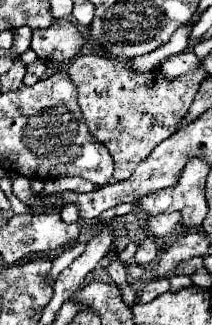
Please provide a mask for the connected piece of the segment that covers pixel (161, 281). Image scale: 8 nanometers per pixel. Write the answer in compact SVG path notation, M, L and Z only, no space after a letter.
M157 278L157 280L151 280L151 282L145 284L145 288L143 288L141 296L139 296L139 302L141 302L141 304L147 304L147 302L151 302L153 298L161 296L161 294L167 292L167 290L169 290L169 278Z

